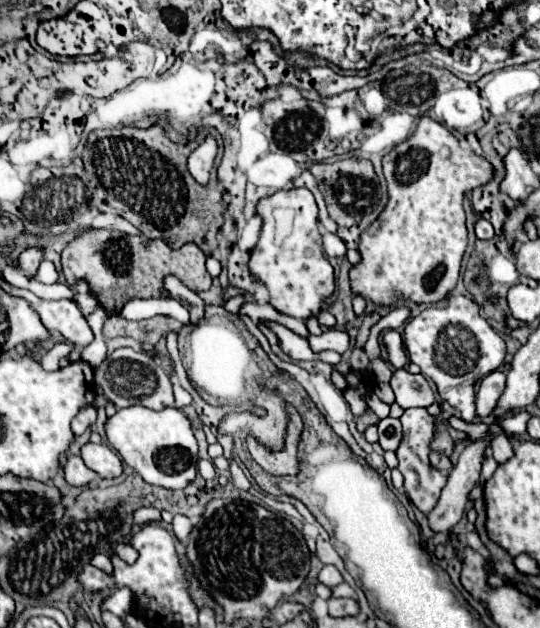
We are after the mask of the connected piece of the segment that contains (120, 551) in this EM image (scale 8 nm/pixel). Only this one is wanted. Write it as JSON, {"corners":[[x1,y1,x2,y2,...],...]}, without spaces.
{"corners":[[118,544,118,546,116,546,116,554,118,554,124,562,128,562,128,564,132,564,132,562,138,558,138,552,136,552,130,544]]}

